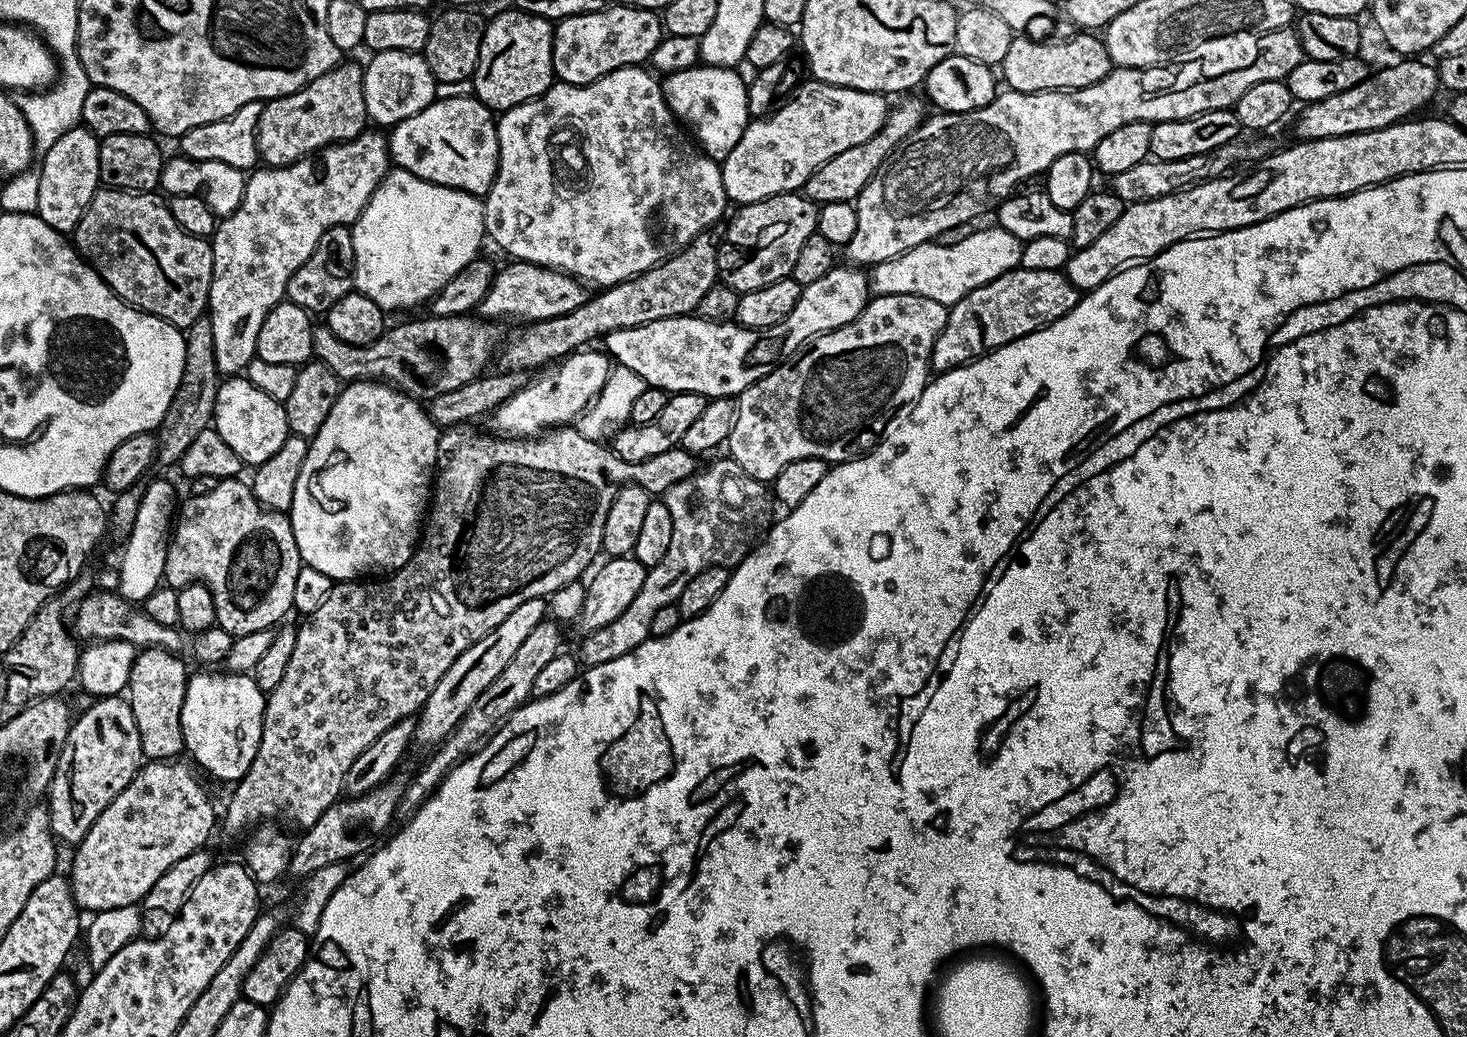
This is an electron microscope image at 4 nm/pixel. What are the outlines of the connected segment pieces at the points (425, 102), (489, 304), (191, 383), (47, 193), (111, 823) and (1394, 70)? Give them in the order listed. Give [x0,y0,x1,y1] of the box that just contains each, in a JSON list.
[[364,50,437,126],[478,260,590,322],[156,315,218,465],[36,126,101,234],[70,759,218,914],[1296,58,1441,142]]

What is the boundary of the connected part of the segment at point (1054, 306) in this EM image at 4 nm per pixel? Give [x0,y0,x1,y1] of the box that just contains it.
[931,267,1082,374]

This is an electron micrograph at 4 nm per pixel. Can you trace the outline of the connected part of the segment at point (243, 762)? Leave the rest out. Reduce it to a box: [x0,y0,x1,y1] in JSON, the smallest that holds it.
[181,670,265,780]

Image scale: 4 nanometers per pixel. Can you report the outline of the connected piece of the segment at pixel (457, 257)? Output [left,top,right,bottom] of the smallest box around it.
[351,167,485,310]

